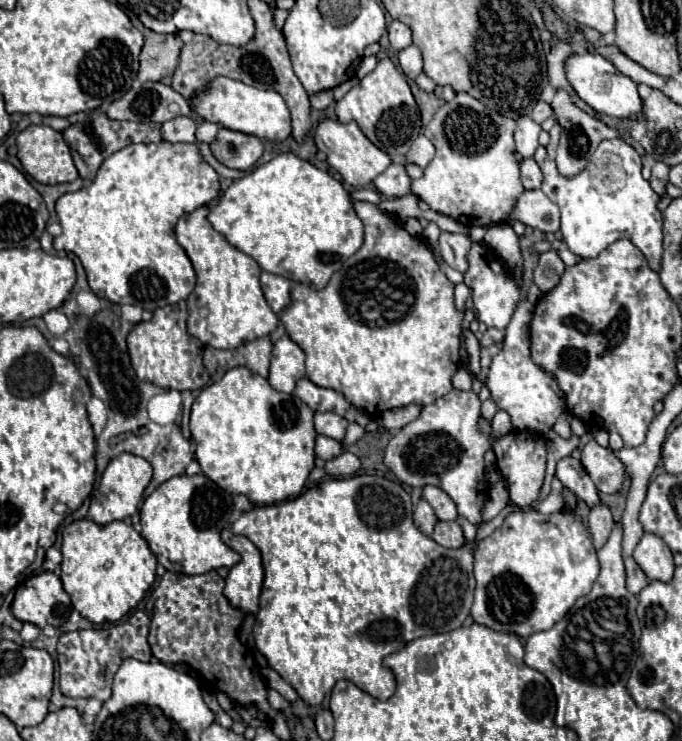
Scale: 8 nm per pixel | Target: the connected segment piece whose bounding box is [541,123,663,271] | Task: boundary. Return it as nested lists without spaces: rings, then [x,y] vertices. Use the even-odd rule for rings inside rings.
[[[555,123],[549,133],[551,141],[545,147],[547,157],[541,163],[541,191],[561,211],[561,233],[571,253],[575,253],[577,257],[597,257],[609,243],[625,237],[641,249],[653,271],[659,271],[663,251],[661,211],[657,209],[659,195],[649,187],[649,181],[641,177],[641,155],[623,139],[609,139],[597,147],[591,161],[581,173],[573,177],[563,177],[555,165],[561,125]]]

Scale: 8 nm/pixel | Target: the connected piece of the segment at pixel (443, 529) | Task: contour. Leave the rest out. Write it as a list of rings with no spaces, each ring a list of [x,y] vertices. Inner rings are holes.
[[[439,521],[431,537],[441,547],[463,547],[463,543],[465,543],[461,525],[457,521]]]

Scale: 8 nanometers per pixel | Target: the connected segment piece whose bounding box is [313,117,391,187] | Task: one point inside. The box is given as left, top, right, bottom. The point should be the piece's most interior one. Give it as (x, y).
(348, 150)

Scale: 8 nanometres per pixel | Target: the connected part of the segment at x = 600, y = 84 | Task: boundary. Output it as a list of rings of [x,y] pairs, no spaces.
[[[585,49],[581,53],[569,55],[565,59],[565,75],[567,75],[567,81],[571,83],[571,87],[575,89],[575,93],[585,103],[589,103],[597,113],[609,115],[615,119],[623,119],[633,113],[641,113],[641,97],[637,93],[637,85],[627,75],[617,71],[617,67],[613,67],[613,63],[609,63],[609,59],[605,59],[599,53]]]

